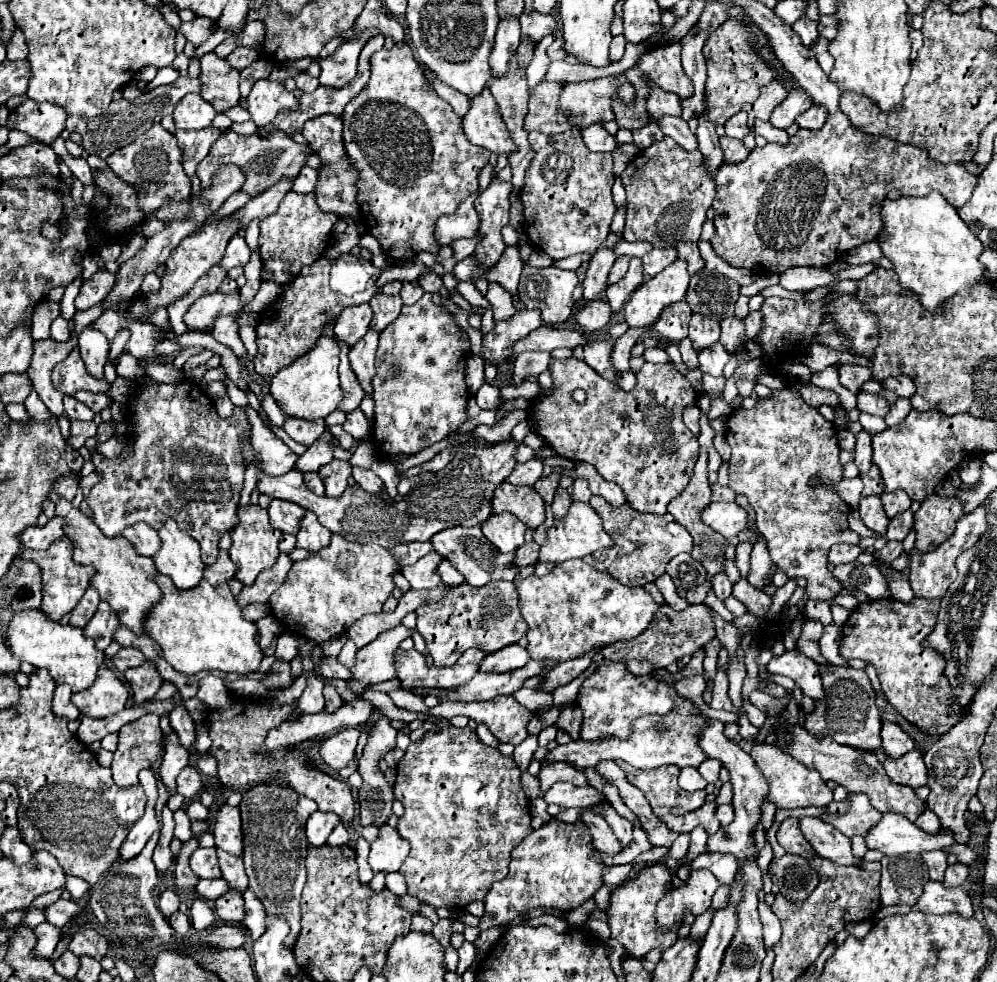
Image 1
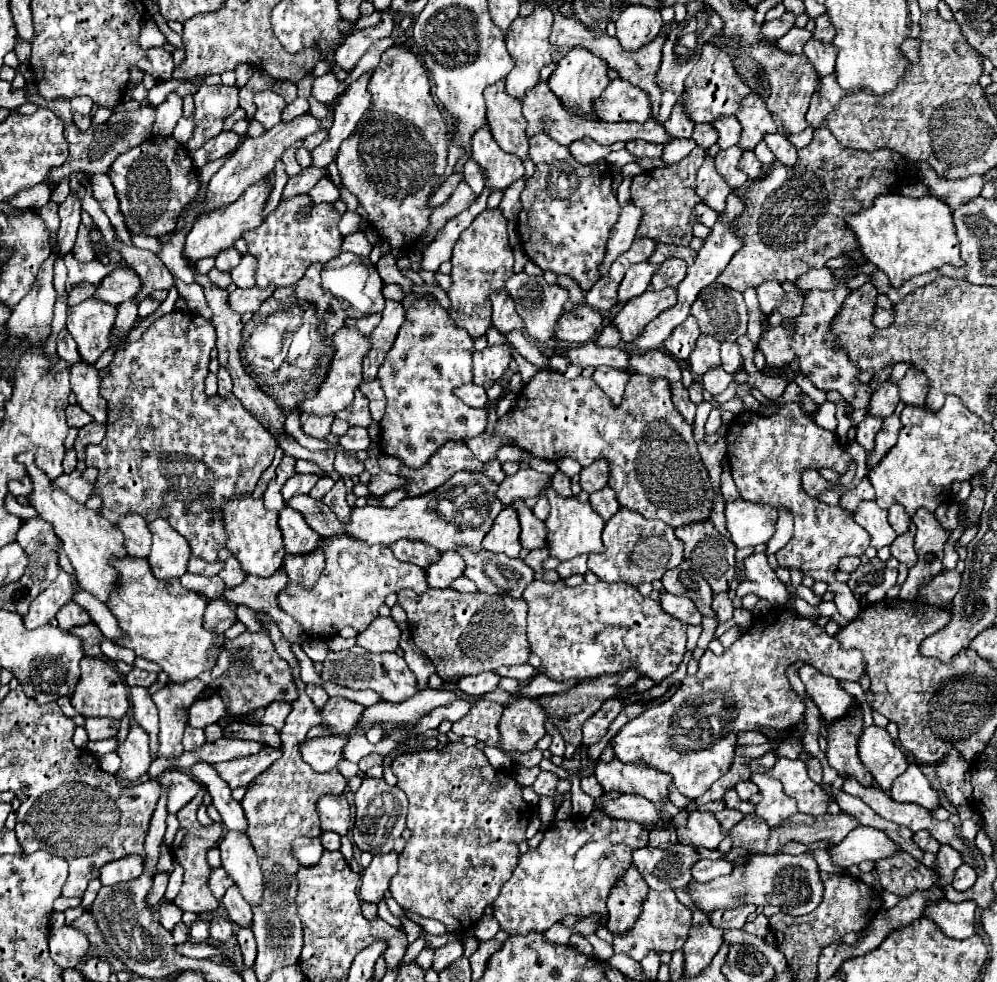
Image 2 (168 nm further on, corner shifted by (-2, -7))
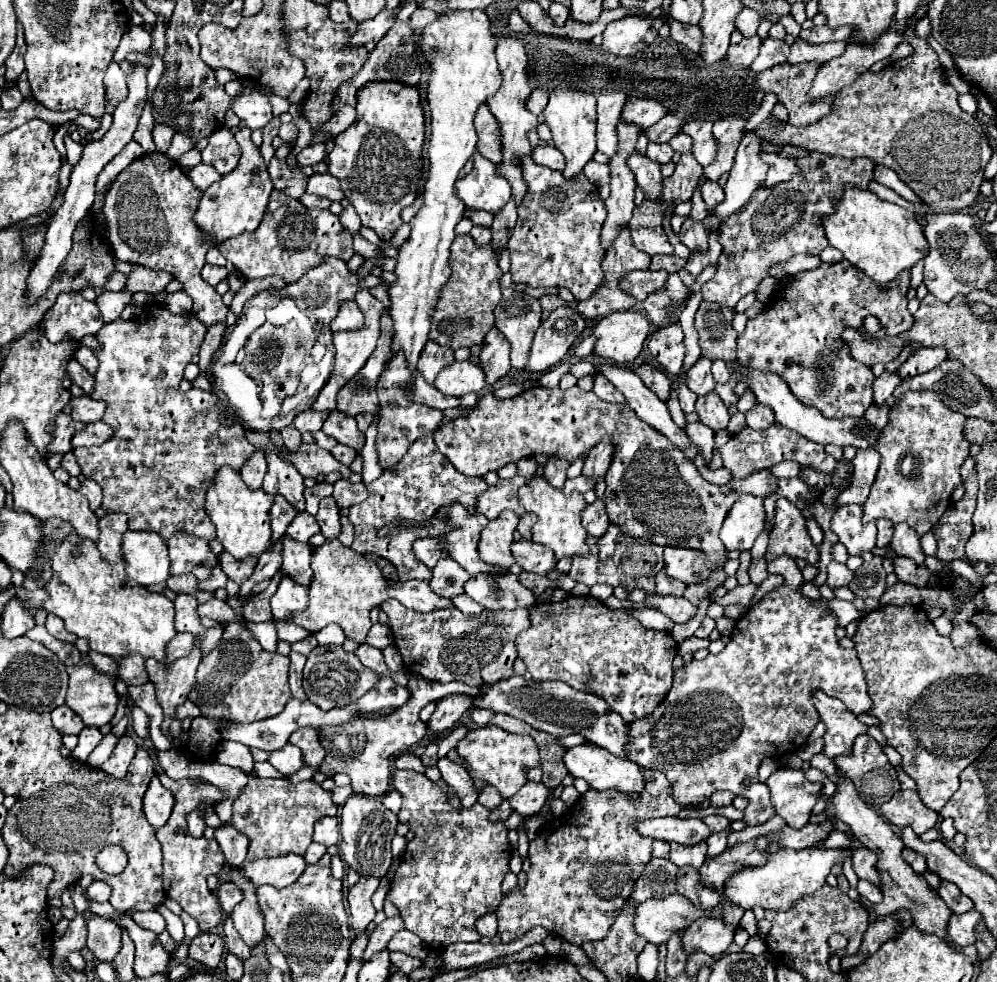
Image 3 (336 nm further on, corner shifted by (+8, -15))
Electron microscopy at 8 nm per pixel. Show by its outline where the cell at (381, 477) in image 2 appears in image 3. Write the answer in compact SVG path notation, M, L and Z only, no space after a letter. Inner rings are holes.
M339 479L333 487L335 487L333 497L337 499L339 507L351 507L355 503L363 503L369 497L365 483L351 483L351 481Z

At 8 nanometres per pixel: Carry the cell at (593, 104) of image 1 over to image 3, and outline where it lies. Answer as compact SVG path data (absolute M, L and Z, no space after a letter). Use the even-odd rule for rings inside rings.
M627 97L623 111L621 111L621 119L625 123L633 123L641 129L649 129L651 125L655 125L661 115L665 115L665 105L661 101L655 99L639 99L639 97Z

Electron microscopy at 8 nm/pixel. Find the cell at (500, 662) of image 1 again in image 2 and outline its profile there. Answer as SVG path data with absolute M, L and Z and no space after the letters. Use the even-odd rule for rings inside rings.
M479 673L473 677L463 677L457 681L457 691L469 695L469 697L481 697L485 693L491 693L497 689L499 675L495 673Z

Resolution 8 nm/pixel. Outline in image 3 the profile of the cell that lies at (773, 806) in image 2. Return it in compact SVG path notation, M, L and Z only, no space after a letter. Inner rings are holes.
M781 557L775 563L781 563L775 567L775 573L783 575L785 583L767 593L759 605L751 607L737 621L729 645L719 655L707 655L701 661L693 659L675 673L675 683L657 709L629 725L629 741L625 745L625 757L629 761L635 761L643 769L661 769L667 775L679 805L703 803L715 791L735 791L747 797L749 805L743 811L743 821L749 827L763 825L775 815L767 785L757 781L757 769L763 759L797 751L807 741L819 721L811 703L813 691L823 689L827 695L839 697L855 715L867 713L871 707L865 673L855 651L843 649L837 643L837 617L825 605L813 603L813 599L797 591L803 577L793 559ZM747 777L751 777L749 785L743 783Z

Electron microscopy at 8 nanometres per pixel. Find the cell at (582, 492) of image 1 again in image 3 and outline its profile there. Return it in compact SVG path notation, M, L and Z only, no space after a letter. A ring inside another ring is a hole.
M603 439L601 443L597 443L597 447L593 447L593 451L589 451L589 455L585 457L585 465L583 465L583 475L589 477L595 485L599 483L599 479L605 477L609 463L611 463L611 453L613 453L613 443L611 439Z

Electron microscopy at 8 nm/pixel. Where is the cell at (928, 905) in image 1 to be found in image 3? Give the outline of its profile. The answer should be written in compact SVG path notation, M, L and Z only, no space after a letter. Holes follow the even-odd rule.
M975 909L961 913L961 915L953 913L947 923L947 929L945 929L947 931L945 939L949 943L953 943L955 947L971 945L973 943L973 927L977 925L977 919L981 919L981 915Z

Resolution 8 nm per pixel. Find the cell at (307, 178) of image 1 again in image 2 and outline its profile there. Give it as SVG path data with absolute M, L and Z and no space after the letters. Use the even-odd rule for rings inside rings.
M327 177L327 179L321 179L321 181L309 191L309 195L311 195L311 199L313 199L315 203L335 203L341 193L339 193L339 189L331 183L331 179Z

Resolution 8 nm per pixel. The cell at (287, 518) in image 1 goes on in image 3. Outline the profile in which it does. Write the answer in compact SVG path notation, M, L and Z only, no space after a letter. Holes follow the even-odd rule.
M287 535L281 539L283 549L281 549L281 557L283 557L283 565L281 569L287 571L287 575L291 579L295 579L301 585L309 585L309 579L313 575L309 561L311 561L311 545L309 543L299 543L295 539L289 539Z

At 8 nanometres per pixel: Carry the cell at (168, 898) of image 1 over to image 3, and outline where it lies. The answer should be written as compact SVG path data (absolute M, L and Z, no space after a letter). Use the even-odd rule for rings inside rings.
M137 911L137 913L133 913L131 915L133 917L133 921L139 925L139 927L143 927L143 929L151 929L153 933L163 933L165 931L165 927L167 927L167 923L165 923L165 919L157 913L157 911Z

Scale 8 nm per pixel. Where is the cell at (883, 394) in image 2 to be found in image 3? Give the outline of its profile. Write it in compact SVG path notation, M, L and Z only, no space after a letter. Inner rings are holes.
M885 371L883 375L879 375L873 383L873 391L875 391L875 403L877 407L885 405L887 399L891 397L891 393L895 391L895 387L901 383L901 377L897 377L895 373L889 373Z

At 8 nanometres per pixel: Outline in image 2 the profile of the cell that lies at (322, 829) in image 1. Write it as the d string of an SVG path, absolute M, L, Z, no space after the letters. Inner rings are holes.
M299 837L293 841L293 855L299 861L299 865L303 867L311 867L315 863L319 863L321 855L323 855L323 845L321 839L307 839L307 837Z

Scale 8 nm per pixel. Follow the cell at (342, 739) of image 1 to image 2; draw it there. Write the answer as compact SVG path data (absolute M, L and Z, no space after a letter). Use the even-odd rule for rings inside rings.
M319 737L319 739L305 739L299 747L301 759L311 765L315 771L325 773L337 767L341 761L341 751L345 747L345 739L341 737Z

